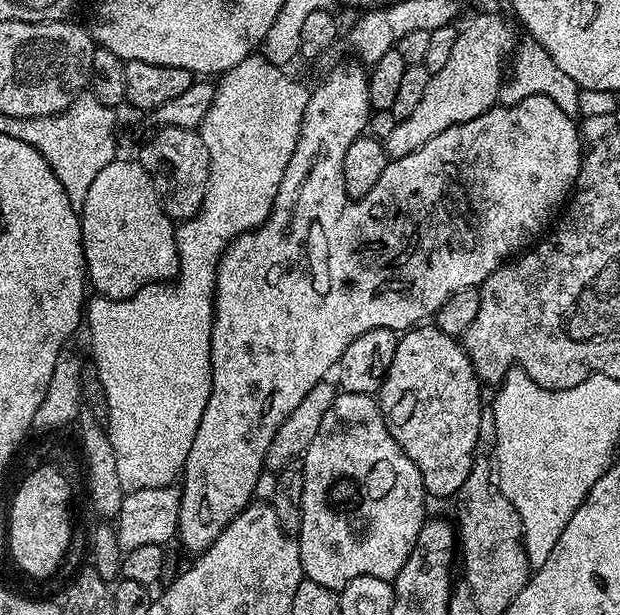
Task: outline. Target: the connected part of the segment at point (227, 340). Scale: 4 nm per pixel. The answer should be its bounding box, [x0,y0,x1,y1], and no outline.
[176,64,584,555]

